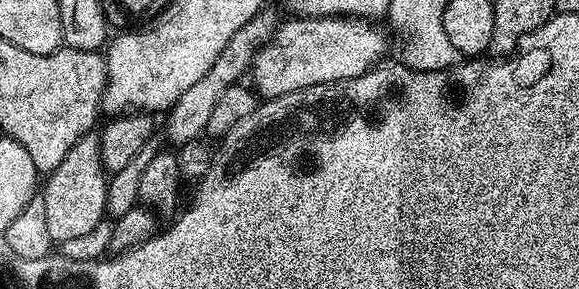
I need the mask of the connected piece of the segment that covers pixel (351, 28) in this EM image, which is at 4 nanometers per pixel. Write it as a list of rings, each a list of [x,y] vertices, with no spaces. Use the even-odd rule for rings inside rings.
[[[290,17],[290,20],[279,22],[274,38],[258,48],[254,53],[254,62],[250,64],[249,78],[254,78],[252,87],[263,100],[275,99],[300,89],[308,89],[321,83],[335,83],[352,77],[360,77],[365,71],[379,62],[386,51],[386,35],[378,28],[377,22],[369,19],[339,17]]]

